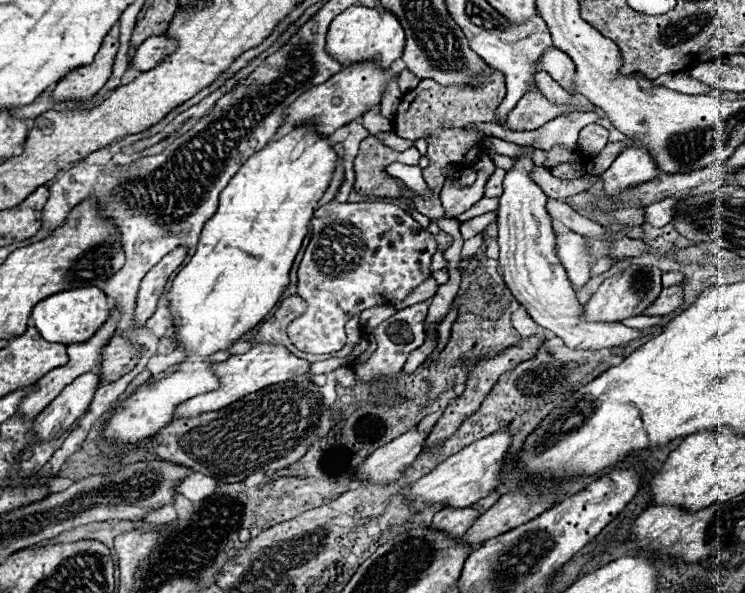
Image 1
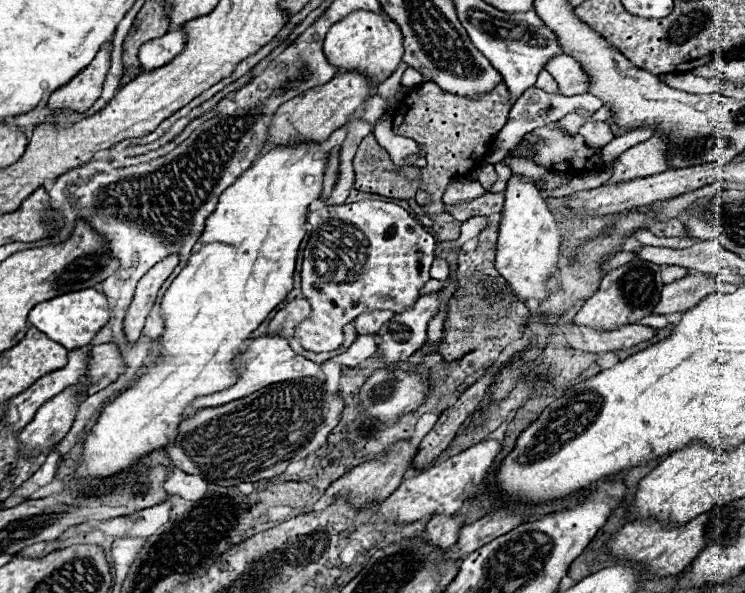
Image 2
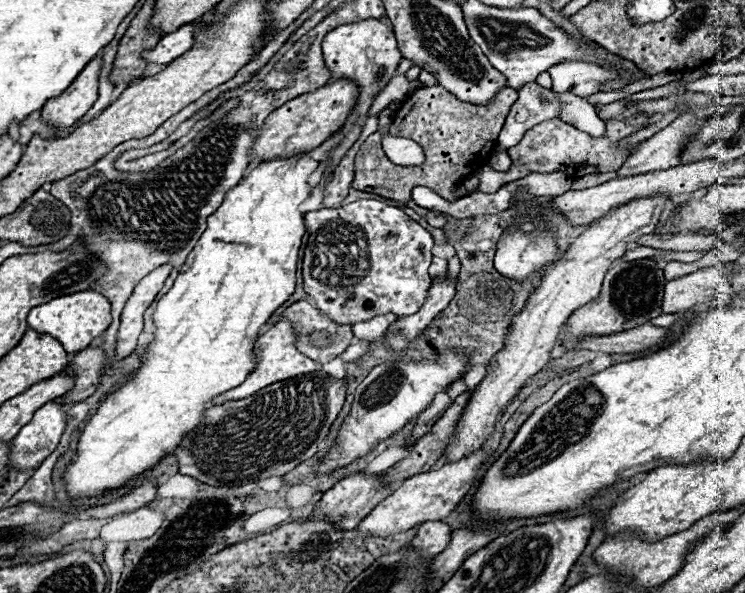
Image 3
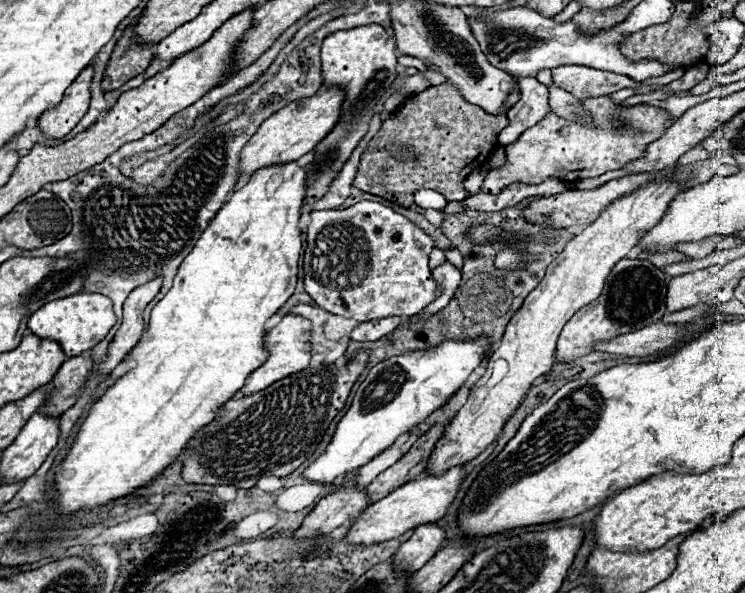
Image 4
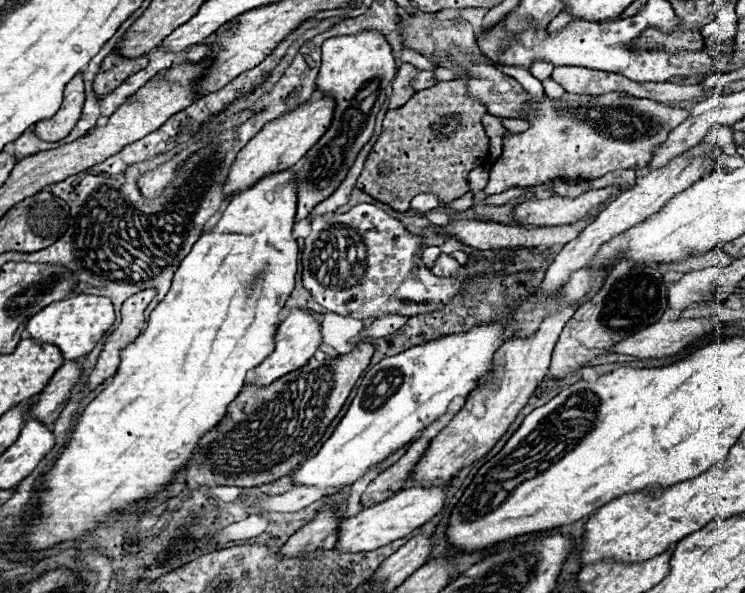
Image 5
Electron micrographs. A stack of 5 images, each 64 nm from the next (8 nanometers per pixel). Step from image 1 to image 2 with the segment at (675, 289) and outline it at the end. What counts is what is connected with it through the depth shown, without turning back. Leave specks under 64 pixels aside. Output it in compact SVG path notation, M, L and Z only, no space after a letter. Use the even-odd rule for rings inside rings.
M696 273L695 276L686 276L682 280L666 284L654 308L654 314L672 314L692 308L710 292L714 292L712 277L712 275L703 276L701 273Z

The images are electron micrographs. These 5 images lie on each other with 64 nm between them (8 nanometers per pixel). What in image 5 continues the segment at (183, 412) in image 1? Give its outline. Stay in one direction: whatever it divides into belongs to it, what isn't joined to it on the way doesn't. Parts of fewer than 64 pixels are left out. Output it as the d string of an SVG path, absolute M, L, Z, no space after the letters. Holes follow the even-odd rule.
M294 308L294 310L290 310L288 318L284 322L280 322L280 326L274 334L274 342L276 342L274 352L252 372L252 384L254 386L268 386L268 384L276 382L278 378L302 368L304 364L308 364L308 360L314 356L314 352L318 350L318 346L322 342L320 326L310 314L306 314L300 308Z

